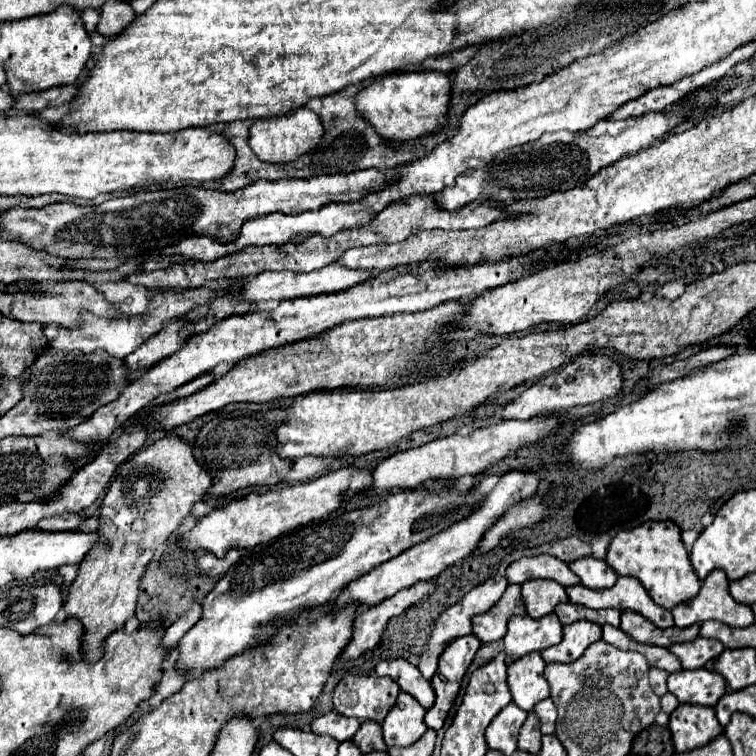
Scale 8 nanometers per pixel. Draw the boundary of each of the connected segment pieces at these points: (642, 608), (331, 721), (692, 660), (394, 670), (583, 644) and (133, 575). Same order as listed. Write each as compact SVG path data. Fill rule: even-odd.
M619 578L613 588L607 590L591 590L583 584L575 584L567 588L567 596L573 604L583 604L587 608L617 608L617 610L633 610L643 614L659 628L673 626L673 616L669 610L657 606L643 584L635 578Z
M337 712L323 714L311 722L311 730L315 734L329 734L337 742L351 740L353 734L359 730L359 726L361 726L361 722L357 718L345 718Z
M697 636L691 642L673 644L673 646L669 646L669 650L679 658L679 662L685 670L697 670L697 668L703 668L707 660L719 656L725 650L725 646L719 640Z
M385 660L379 662L375 668L377 676L389 676L391 680L395 680L403 692L411 694L423 708L431 708L431 704L435 702L435 692L429 684L429 680L425 680L419 672L417 666L413 666L407 660Z
M575 622L563 626L563 640L541 652L545 662L575 662L585 648L601 640L601 626L595 622Z
M179 436L161 438L119 464L103 498L97 530L109 542L109 548L93 546L87 552L63 602L67 618L79 620L85 630L81 636L85 662L101 660L105 638L121 630L135 614L139 580L159 540L163 544L191 514L193 504L207 496L211 480L213 478L197 464L193 444Z

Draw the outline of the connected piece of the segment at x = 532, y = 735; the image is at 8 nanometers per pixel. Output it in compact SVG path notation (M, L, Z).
M529 712L521 734L519 734L519 748L531 754L539 754L541 750L541 730L539 730L539 718L535 712Z

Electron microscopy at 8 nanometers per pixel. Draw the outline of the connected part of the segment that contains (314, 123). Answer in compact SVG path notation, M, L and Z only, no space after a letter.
M303 106L287 116L255 120L251 126L249 146L265 162L291 162L291 160L299 158L301 154L313 150L319 144L321 136L323 136L323 124L321 124L319 116Z

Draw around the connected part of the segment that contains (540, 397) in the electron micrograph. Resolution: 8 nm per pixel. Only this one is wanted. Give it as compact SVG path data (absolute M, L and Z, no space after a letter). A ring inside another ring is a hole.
M599 352L597 354L581 354L579 358L569 362L559 372L553 372L553 374L537 380L515 402L507 404L501 410L501 420L531 420L535 416L561 412L561 410L567 410L567 408L577 406L577 404L581 404L581 406L593 404L593 402L599 402L603 398L615 396L621 388L621 382L623 382L621 370L611 358L607 358L605 354L599 354Z

